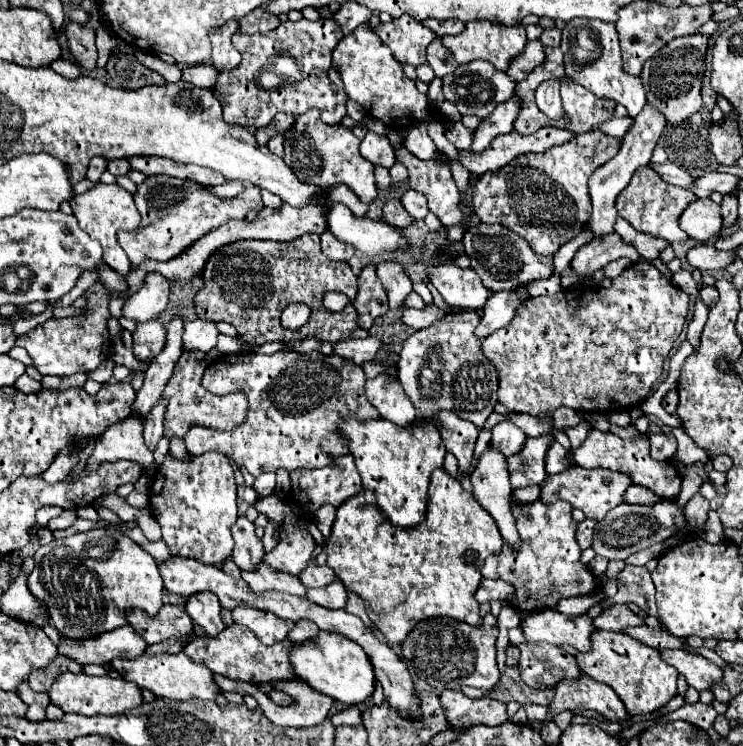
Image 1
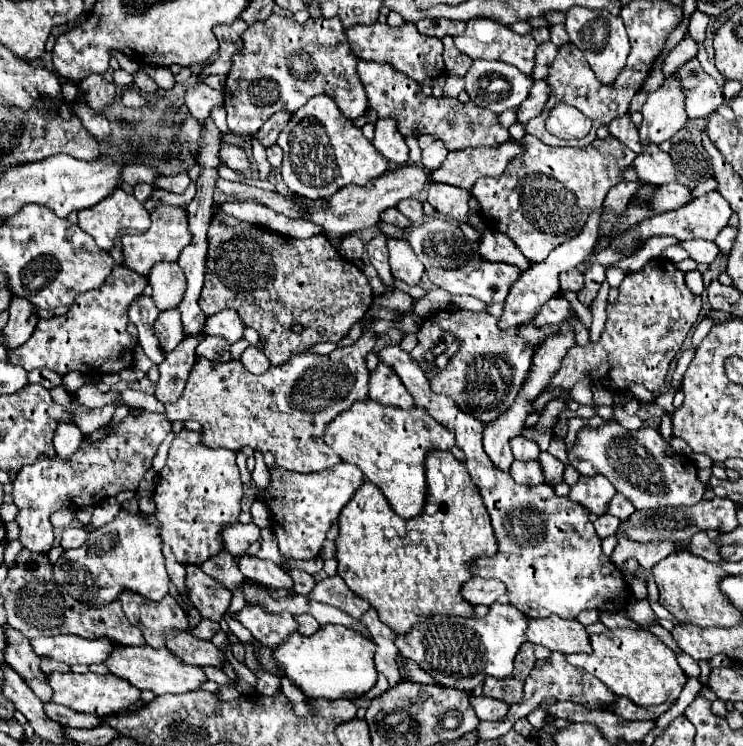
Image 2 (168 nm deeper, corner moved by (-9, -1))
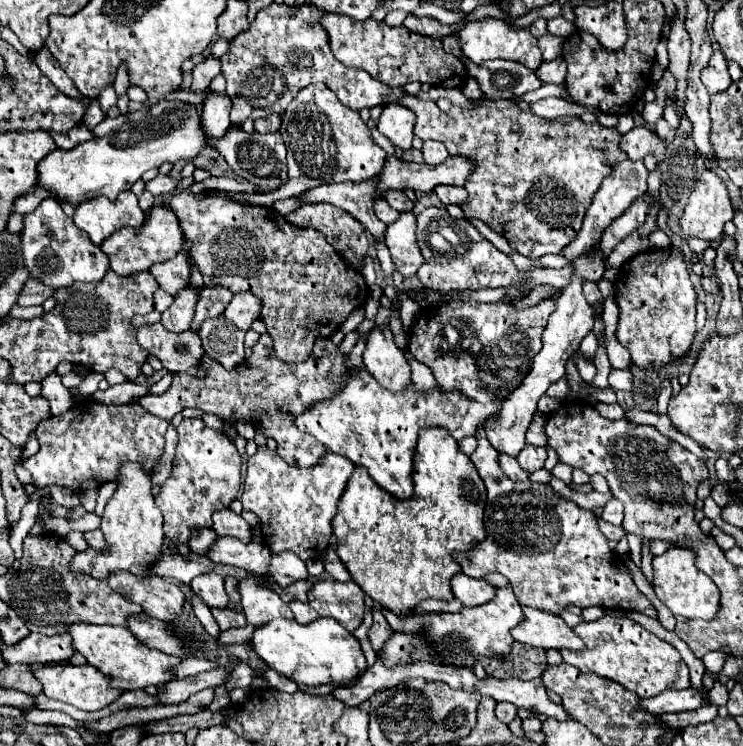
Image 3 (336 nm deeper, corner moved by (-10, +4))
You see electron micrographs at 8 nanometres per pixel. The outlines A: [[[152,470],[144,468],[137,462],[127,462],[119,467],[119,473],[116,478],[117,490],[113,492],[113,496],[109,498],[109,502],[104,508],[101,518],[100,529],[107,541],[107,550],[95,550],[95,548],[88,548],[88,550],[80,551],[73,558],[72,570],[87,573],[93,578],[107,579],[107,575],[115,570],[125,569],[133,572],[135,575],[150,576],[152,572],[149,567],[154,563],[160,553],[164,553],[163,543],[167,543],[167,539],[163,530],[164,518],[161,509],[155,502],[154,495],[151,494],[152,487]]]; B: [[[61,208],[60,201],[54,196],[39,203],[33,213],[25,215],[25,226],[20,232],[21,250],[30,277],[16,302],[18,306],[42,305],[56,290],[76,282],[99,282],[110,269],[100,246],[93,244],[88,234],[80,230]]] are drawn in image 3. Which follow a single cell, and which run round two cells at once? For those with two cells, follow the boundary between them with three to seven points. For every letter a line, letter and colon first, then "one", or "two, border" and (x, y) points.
A: one
B: two, border (30, 277), (37, 277), (56, 289)

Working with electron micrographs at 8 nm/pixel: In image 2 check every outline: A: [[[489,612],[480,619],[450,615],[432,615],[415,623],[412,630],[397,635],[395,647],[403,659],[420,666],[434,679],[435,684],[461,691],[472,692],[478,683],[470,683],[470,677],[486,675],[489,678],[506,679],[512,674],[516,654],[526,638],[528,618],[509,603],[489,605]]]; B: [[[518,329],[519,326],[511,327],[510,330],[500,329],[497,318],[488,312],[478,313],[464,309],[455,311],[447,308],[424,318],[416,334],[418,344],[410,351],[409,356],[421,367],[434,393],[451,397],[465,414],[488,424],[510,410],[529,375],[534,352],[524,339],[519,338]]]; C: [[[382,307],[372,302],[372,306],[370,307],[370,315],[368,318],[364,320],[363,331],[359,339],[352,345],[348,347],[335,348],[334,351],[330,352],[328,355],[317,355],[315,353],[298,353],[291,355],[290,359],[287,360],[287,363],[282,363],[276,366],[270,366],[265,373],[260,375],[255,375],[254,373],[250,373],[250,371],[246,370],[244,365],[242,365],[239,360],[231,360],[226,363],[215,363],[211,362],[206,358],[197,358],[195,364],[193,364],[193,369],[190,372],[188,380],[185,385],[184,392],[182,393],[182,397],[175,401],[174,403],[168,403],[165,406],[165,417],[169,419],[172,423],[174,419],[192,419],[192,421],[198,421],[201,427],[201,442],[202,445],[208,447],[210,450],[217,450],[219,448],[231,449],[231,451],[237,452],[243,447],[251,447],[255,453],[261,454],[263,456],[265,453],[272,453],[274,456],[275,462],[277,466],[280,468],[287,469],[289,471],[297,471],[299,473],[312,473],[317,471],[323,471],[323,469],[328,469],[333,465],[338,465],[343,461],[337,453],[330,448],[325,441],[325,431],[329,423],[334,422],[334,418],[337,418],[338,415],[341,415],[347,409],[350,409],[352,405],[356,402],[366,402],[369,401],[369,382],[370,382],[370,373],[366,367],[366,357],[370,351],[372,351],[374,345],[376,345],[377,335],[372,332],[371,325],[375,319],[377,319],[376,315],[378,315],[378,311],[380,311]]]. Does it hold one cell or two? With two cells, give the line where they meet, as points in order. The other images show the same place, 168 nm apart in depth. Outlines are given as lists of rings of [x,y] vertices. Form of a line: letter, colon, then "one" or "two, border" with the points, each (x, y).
A: one
B: one
C: one

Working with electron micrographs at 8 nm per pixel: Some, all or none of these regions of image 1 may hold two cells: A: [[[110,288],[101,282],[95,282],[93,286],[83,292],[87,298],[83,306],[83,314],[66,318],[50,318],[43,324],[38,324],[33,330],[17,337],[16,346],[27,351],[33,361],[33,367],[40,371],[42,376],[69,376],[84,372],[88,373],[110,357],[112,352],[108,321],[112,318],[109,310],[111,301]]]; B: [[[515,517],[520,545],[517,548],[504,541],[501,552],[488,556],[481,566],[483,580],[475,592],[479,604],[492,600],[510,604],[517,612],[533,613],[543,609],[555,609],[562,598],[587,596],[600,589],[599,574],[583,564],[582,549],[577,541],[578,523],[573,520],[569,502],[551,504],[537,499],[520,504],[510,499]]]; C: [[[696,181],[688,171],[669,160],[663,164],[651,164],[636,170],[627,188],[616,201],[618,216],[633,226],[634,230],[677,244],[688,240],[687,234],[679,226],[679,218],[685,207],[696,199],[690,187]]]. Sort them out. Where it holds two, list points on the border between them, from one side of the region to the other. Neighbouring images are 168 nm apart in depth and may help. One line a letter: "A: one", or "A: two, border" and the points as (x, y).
A: one
B: two, border (483, 578), (498, 578), (506, 581), (513, 589), (512, 594), (507, 600), (508, 602)
C: two, border (651, 165), (650, 167), (665, 181), (672, 185), (679, 185), (689, 189)

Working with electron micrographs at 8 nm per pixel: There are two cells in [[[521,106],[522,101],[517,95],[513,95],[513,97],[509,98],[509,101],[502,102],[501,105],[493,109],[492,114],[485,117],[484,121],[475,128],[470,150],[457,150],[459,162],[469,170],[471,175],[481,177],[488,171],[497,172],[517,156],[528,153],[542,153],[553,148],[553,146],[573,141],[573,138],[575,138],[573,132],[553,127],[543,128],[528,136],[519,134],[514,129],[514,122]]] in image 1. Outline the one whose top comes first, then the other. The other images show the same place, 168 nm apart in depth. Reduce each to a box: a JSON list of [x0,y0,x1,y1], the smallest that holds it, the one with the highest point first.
[[470,95,522,152],[457,127,575,177]]

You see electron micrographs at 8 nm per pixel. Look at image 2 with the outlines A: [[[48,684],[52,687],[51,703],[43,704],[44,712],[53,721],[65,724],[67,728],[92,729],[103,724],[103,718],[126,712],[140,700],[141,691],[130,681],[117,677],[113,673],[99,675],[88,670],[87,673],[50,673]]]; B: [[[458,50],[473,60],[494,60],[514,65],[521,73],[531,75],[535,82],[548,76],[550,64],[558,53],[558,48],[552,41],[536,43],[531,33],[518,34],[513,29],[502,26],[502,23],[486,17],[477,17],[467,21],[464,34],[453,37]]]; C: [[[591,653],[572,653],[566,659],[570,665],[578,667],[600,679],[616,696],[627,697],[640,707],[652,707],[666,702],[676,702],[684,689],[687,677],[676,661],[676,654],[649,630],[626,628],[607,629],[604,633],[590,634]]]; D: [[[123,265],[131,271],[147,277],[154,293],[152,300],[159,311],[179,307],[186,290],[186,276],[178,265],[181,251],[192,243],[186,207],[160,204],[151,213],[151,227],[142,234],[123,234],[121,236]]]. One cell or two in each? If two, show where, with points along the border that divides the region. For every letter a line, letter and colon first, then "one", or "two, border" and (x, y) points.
A: two, border (51, 702), (57, 702), (79, 712), (95, 714), (102, 718)
B: two, border (539, 44), (534, 49), (534, 64), (530, 71), (531, 74)
C: one
D: two, border (176, 262), (158, 262), (149, 270), (147, 276)

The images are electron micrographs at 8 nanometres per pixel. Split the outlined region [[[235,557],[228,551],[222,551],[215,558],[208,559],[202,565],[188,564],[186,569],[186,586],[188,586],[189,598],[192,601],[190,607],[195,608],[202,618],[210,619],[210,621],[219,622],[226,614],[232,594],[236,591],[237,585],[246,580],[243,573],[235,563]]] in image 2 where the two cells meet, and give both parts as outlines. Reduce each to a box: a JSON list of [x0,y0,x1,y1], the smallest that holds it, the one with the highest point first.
[[199,550,246,591],[186,564,234,622]]

